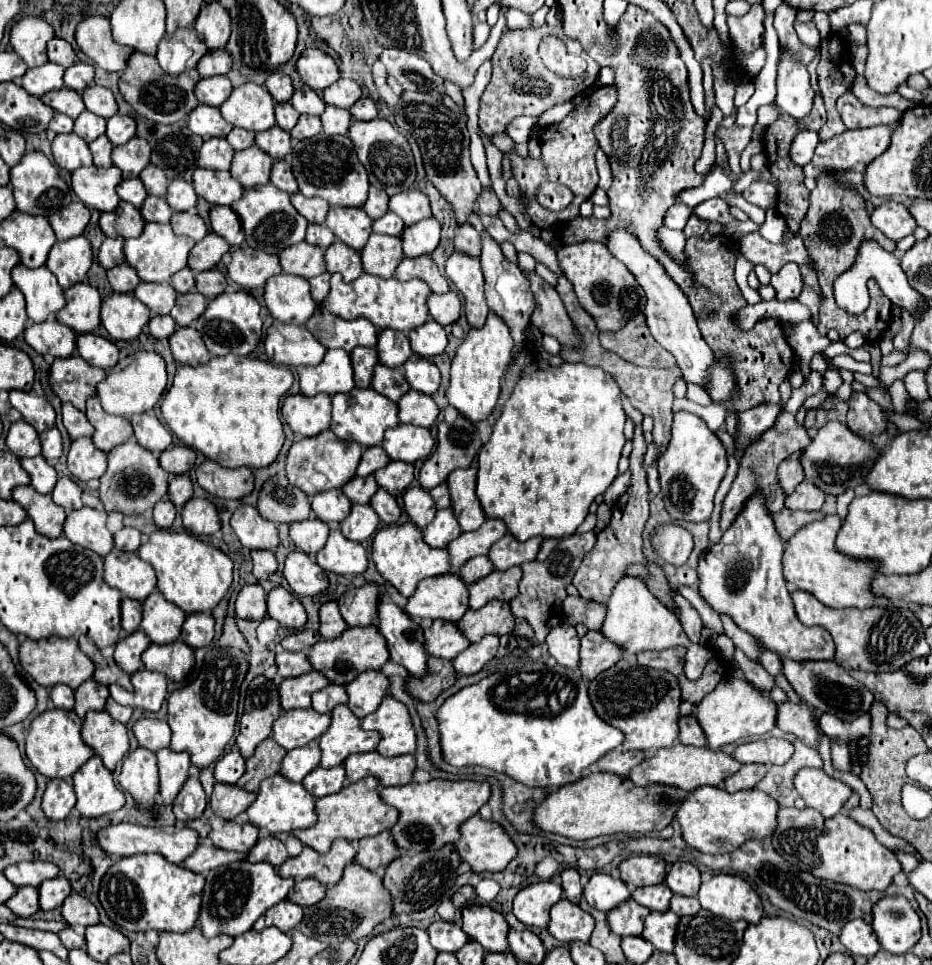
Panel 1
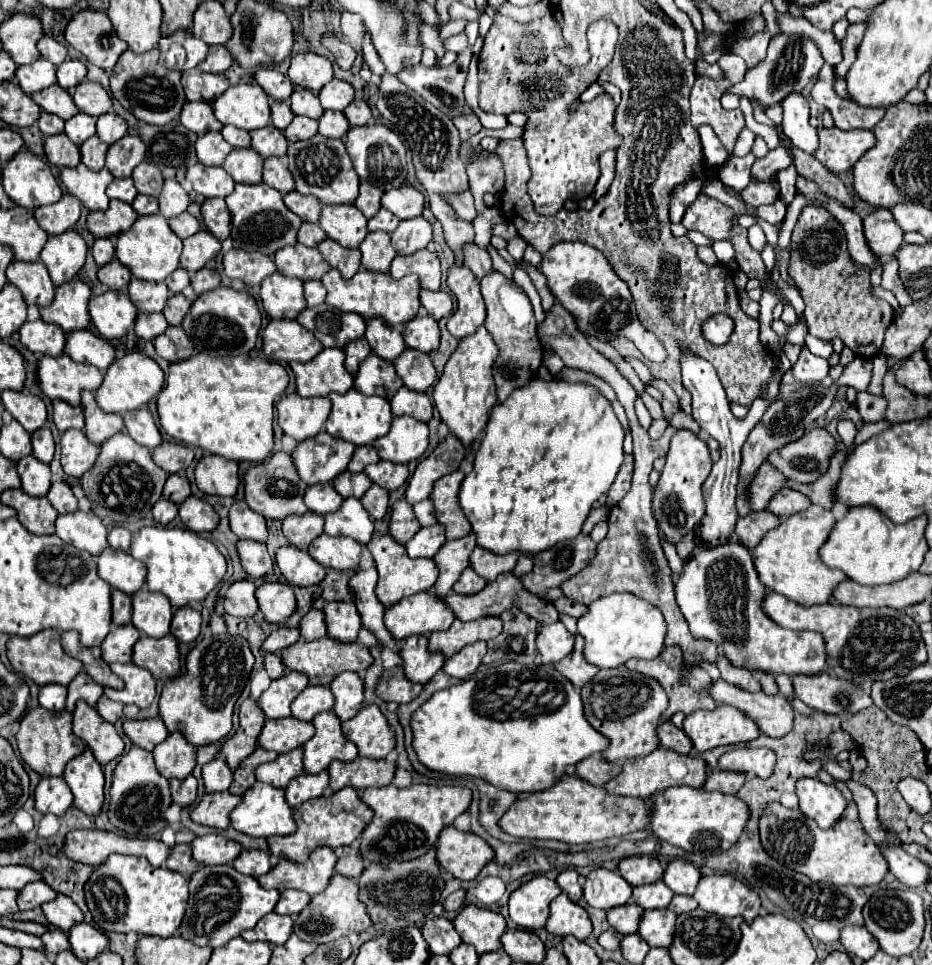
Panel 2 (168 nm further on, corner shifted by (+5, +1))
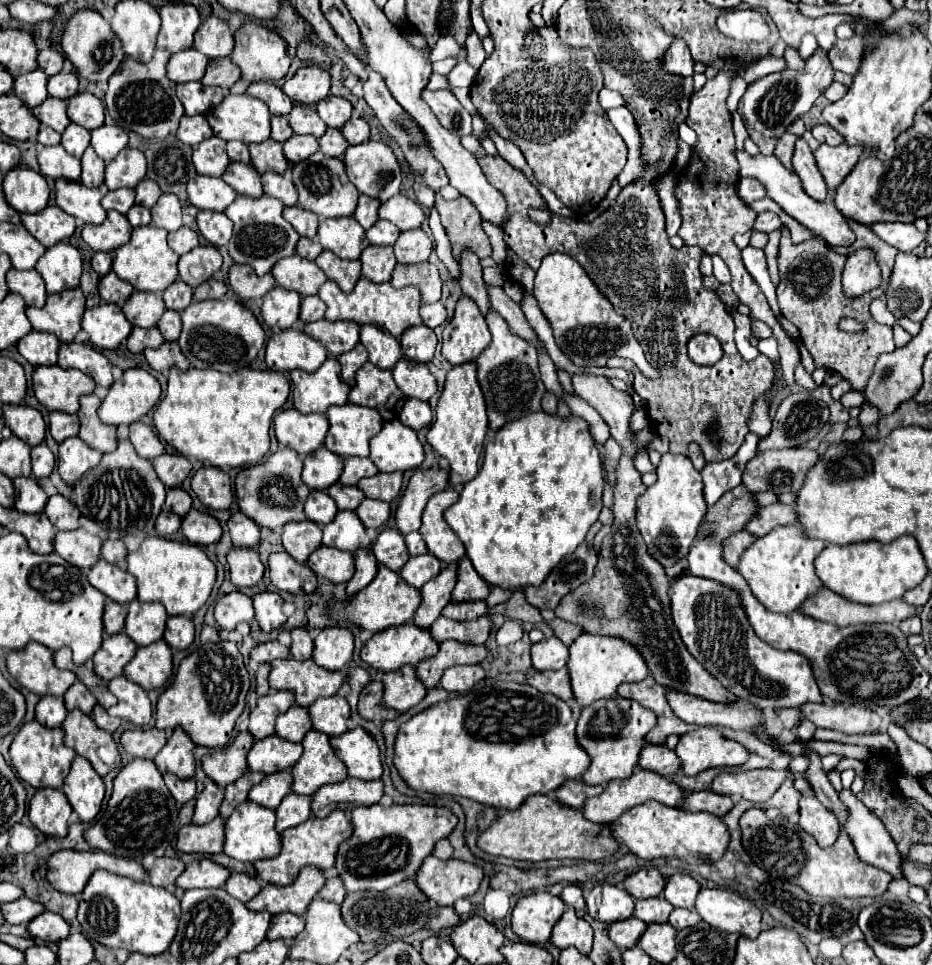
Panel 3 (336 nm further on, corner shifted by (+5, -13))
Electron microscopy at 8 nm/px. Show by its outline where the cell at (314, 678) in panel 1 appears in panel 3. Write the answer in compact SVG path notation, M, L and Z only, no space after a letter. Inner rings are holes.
M270 690L266 696L258 698L256 708L250 712L250 724L248 732L256 740L272 736L274 734L274 720L286 712L290 706L294 706L294 694L286 690Z

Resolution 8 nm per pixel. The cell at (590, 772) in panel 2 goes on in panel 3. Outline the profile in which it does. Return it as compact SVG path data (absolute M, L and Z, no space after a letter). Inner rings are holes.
M580 778L568 780L566 784L562 784L562 788L556 790L558 802L562 802L562 804L566 804L566 806L572 806L572 808L582 808L582 804L584 804L588 798L598 796L598 794L602 794L602 786L582 784Z

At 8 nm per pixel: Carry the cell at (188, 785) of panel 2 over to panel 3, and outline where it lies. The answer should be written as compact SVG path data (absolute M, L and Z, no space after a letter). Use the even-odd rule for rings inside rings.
M164 776L164 782L168 786L168 790L172 792L174 800L178 804L184 804L188 800L192 800L196 796L196 782L194 778L188 778L188 780L180 780L176 776Z

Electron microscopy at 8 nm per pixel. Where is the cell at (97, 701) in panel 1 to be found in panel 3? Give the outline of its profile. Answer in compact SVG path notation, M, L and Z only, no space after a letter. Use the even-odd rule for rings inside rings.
M76 682L72 688L68 688L68 692L64 694L64 702L66 702L66 708L68 710L74 710L74 708L80 708L84 714L90 714L94 704L96 704L96 698L90 694L90 690L82 684L82 682Z

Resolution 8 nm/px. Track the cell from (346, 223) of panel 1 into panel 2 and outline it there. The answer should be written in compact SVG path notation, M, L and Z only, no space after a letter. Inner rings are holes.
M354 204L322 206L318 224L328 234L328 238L338 240L338 244L344 248L358 248L368 234L366 218Z

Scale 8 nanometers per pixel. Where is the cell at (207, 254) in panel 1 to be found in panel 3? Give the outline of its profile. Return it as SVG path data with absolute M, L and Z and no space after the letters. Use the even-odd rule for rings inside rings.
M196 246L180 258L178 272L190 288L196 288L206 282L214 272L218 272L220 266L222 254L214 246Z

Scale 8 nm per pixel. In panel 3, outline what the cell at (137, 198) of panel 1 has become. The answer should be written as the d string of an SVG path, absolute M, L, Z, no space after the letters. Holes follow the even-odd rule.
M126 188L126 190L112 190L104 196L102 206L106 210L118 210L122 214L126 214L132 206L134 206L134 190Z

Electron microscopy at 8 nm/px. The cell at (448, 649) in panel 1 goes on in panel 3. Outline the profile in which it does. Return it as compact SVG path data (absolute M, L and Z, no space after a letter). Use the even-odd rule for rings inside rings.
M402 666L398 672L386 672L384 678L384 698L382 704L400 712L416 706L426 696L426 686L418 680L414 666Z

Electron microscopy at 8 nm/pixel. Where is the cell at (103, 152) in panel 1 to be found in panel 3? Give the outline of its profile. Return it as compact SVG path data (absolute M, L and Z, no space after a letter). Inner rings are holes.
M86 148L84 156L82 156L82 176L80 176L80 182L88 188L94 188L94 186L100 186L104 182L104 160L96 156L94 148Z

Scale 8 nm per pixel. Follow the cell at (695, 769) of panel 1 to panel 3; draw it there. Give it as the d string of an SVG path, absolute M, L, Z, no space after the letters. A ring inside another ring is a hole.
M636 768L634 774L626 780L612 780L604 792L596 798L588 798L586 804L584 804L584 816L592 822L614 822L618 820L618 816L622 816L622 812L628 812L630 808L638 806L638 804L644 804L648 800L658 800L666 806L678 806L682 804L684 800L684 790L670 778L662 778L658 776L658 772L650 772L650 770L642 770L642 768Z

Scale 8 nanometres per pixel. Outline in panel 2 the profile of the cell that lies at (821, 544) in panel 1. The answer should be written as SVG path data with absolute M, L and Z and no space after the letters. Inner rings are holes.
M810 506L808 514L792 514L782 520L780 526L770 530L760 544L752 550L754 568L768 590L786 596L802 606L826 604L834 586L846 576L838 568L830 568L818 558L818 548L826 542L836 520L830 510L822 506Z

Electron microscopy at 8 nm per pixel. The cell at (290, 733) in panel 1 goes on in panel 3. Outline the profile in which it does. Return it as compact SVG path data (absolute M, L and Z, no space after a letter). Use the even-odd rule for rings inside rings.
M274 734L254 742L248 754L248 768L260 770L264 774L274 774L294 766L300 756L302 756L302 744L282 740L280 736Z

